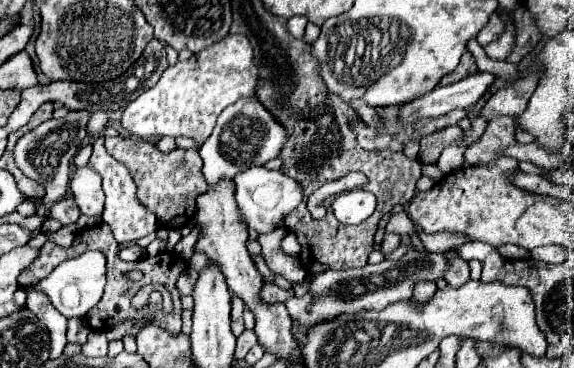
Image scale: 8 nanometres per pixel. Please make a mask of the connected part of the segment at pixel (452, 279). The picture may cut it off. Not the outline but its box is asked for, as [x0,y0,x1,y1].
[443,250,469,288]

